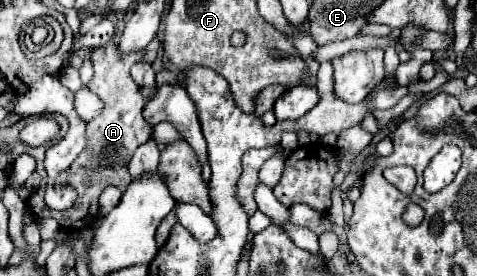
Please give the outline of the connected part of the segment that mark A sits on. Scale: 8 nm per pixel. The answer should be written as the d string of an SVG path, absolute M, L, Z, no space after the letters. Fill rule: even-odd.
M155 40L143 48L143 52L131 52L131 56L119 56L119 44L109 42L101 48L97 48L93 52L93 68L95 68L95 76L89 82L89 88L93 94L97 94L103 102L103 110L97 118L85 122L87 124L87 148L75 158L73 162L73 184L75 190L79 192L77 202L73 204L71 210L59 212L59 210L51 210L47 208L43 196L45 196L45 186L41 184L41 188L35 192L35 196L29 196L27 206L31 208L31 212L37 218L55 218L59 222L61 228L65 230L81 230L81 228L89 228L95 218L97 218L97 198L99 194L107 188L107 186L117 186L121 192L127 190L127 184L131 184L131 174L129 174L129 160L135 152L135 148L139 148L141 144L145 144L151 136L153 126L147 124L147 120L143 120L143 106L145 106L145 98L141 94L141 88L133 82L129 68L139 62L153 62L159 54L159 46L161 42Z

